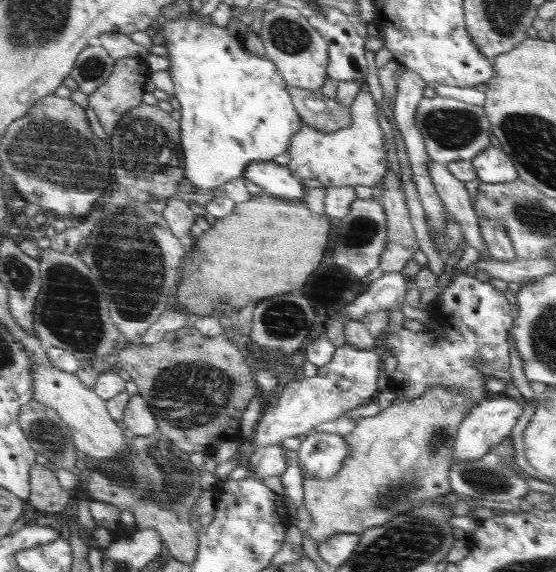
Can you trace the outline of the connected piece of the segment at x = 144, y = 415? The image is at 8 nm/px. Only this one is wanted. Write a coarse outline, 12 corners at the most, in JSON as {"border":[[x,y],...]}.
{"border":[[139,393],[120,424],[129,436],[158,431],[155,414]]}

